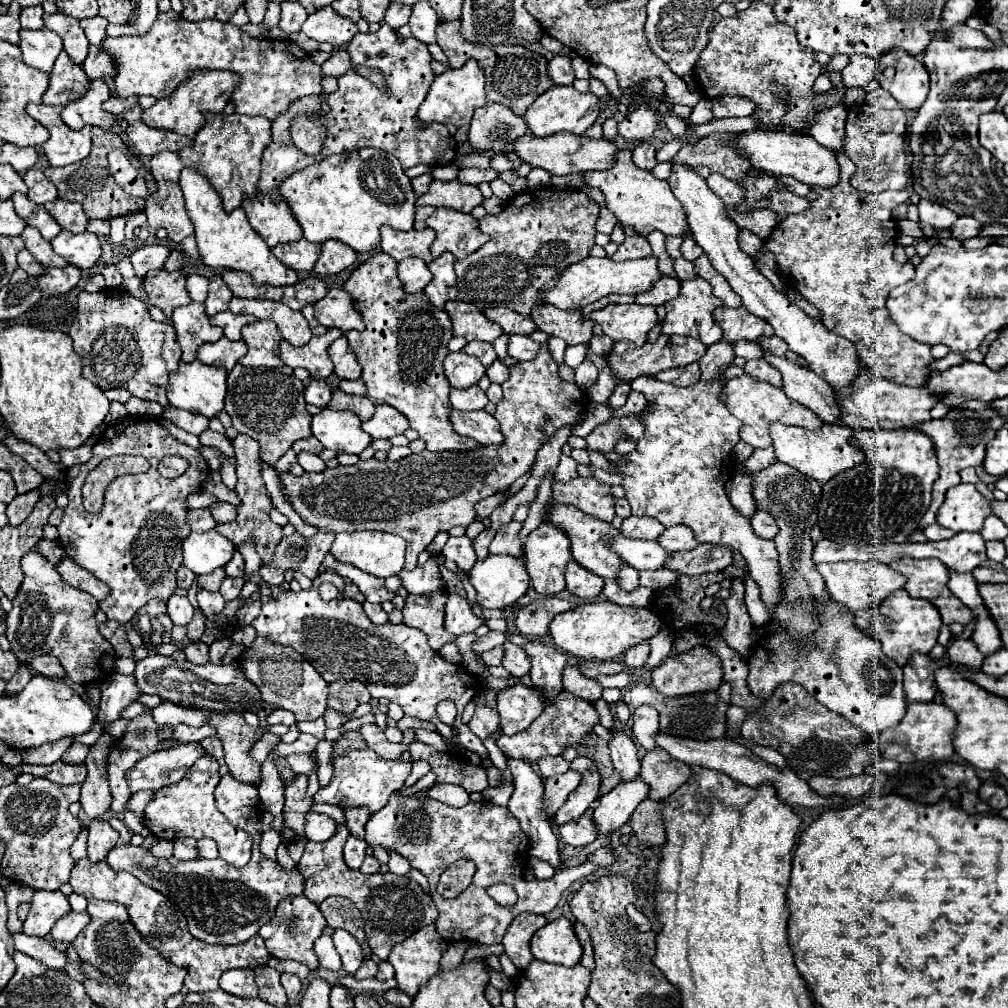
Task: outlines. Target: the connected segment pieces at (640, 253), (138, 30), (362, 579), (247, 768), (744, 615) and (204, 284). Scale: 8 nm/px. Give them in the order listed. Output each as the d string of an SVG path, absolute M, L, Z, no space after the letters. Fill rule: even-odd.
M636 234L632 238L626 238L624 244L620 244L618 252L610 256L610 260L624 262L624 260L636 260L636 258L648 258L648 256L652 256L652 250L646 236Z
M142 2L140 8L138 8L138 14L136 14L136 20L134 20L134 22L128 22L128 24L122 24L122 26L108 24L108 36L144 34L144 32L152 26L156 14L158 14L158 10L156 10L156 2Z
M328 554L324 558L324 566L334 570L336 574L340 574L342 578L348 578L352 584L356 584L360 588L360 592L366 596L368 602L376 602L376 604L382 604L386 600L392 600L396 594L388 592L386 586L384 586L384 578L374 578L354 566L348 566L348 564L340 564L338 560L332 560L332 556Z
M214 714L208 724L216 724L218 728L218 738L224 744L224 760L230 768L230 774L236 776L236 780L246 782L246 784L260 784L260 770L262 764L258 764L252 756L250 750L252 746L264 736L264 728L258 726L248 726L242 718L242 714ZM240 768L244 768L244 778L240 776Z
M732 578L730 596L724 598L724 604L728 608L728 624L724 626L722 636L728 646L740 652L740 656L746 660L748 652L752 652L754 640L750 638L752 620L744 604L744 582L740 578Z
M190 274L186 278L186 290L188 290L192 300L204 302L206 300L206 292L208 292L208 278L198 276L198 274Z

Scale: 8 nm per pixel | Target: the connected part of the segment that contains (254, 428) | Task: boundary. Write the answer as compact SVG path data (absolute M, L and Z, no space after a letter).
M236 364L226 378L226 406L224 410L232 418L232 426L240 434L248 434L260 444L260 458L270 466L284 456L284 452L294 444L294 440L312 436L310 420L312 416L306 412L304 402L304 386L294 376L288 366L282 368L246 368Z

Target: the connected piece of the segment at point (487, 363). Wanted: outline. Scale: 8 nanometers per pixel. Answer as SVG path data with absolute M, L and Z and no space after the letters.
M476 340L468 342L464 346L464 352L470 354L470 356L476 356L484 364L484 368L490 368L492 362L498 358L496 352L494 352L494 348L492 348L492 344L488 344L488 342L476 342Z

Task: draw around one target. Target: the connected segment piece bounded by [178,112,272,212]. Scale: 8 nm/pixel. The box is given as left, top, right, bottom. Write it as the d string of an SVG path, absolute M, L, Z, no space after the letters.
M206 114L206 124L196 134L192 148L178 152L184 168L194 168L210 180L214 190L222 198L226 212L232 212L242 206L244 198L252 198L260 178L260 160L262 152L272 140L270 120L262 116L240 116L240 114Z

